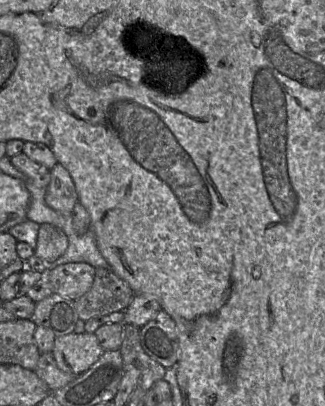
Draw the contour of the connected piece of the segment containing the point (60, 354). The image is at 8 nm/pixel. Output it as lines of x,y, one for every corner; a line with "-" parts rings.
73,332
56,337
51,353
60,370
77,376
96,363
104,351
94,333

